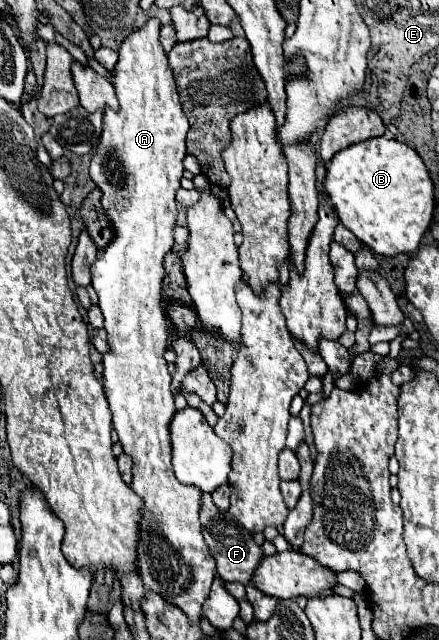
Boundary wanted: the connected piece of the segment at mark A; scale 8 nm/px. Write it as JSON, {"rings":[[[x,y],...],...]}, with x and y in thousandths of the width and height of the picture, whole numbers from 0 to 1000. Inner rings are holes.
{"rings":[[[337,28],[333,38],[314,47],[305,47],[296,56],[287,56],[278,66],[273,66],[273,75],[269,75],[269,97],[260,103],[260,138],[264,138],[264,150],[269,150],[269,159],[273,159],[273,169],[269,172],[251,172],[241,169],[237,172],[237,203],[232,203],[232,213],[228,213],[228,222],[214,228],[214,241],[210,241],[210,253],[205,253],[205,278],[214,281],[214,288],[223,291],[223,297],[232,300],[232,322],[237,328],[246,331],[246,341],[260,353],[260,375],[246,381],[246,388],[237,394],[223,394],[223,403],[210,416],[210,447],[228,466],[228,484],[241,497],[241,506],[237,506],[237,516],[246,519],[246,538],[251,538],[251,550],[237,553],[237,609],[241,609],[241,625],[246,625],[246,634],[251,634],[251,644],[255,644],[255,669],[269,675],[269,684],[273,684],[273,694],[278,694],[278,703],[301,716],[301,741],[305,741],[305,750],[296,756],[296,763],[323,778],[328,791],[323,791],[323,813],[319,813],[319,844],[314,844],[314,897],[323,900],[323,909],[328,909],[328,919],[364,928],[378,941],[405,947],[437,975],[451,975],[456,963],[460,963],[460,944],[465,938],[474,934],[478,928],[478,913],[492,900],[492,878],[487,872],[478,869],[469,850],[465,850],[465,841],[460,841],[460,825],[456,825],[456,809],[451,809],[451,800],[456,800],[456,775],[460,769],[446,763],[446,759],[424,759],[415,753],[401,750],[396,744],[396,734],[392,734],[392,722],[387,722],[387,706],[392,706],[392,694],[387,694],[387,656],[401,644],[396,638],[396,616],[387,613],[387,581],[383,581],[383,566],[369,559],[374,547],[383,544],[378,534],[383,534],[383,522],[378,522],[378,513],[383,513],[383,503],[378,503],[378,494],[374,494],[374,484],[364,478],[364,456],[369,456],[369,434],[374,434],[374,419],[369,419],[369,406],[378,400],[378,394],[392,391],[396,384],[396,369],[392,369],[392,356],[401,350],[401,297],[410,294],[410,278],[415,278],[415,250],[424,244],[424,209],[433,203],[433,194],[428,194],[428,184],[424,178],[415,175],[415,166],[410,166],[410,156],[405,156],[405,147],[401,147],[401,128],[396,128],[396,116],[383,103],[383,88],[378,81],[369,78],[369,69],[364,69],[364,31],[360,28]]]}

